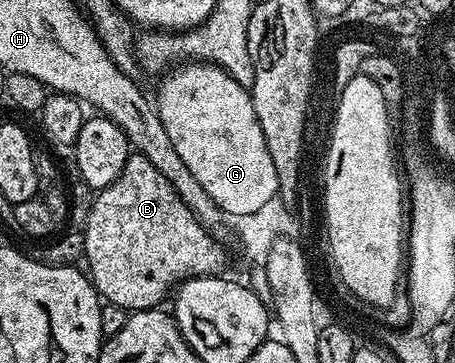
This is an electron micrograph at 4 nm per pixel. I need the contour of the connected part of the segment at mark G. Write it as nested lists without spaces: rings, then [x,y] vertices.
[[[189,62],[174,67],[168,74],[162,75],[159,81],[161,85],[155,95],[155,107],[163,122],[163,130],[167,130],[167,138],[171,138],[171,146],[175,146],[187,170],[199,178],[199,186],[203,186],[203,190],[215,198],[221,211],[230,217],[263,212],[278,195],[277,180],[275,165],[267,150],[255,107],[252,106],[250,89],[235,82],[235,78],[231,78],[231,74],[224,72],[217,64],[204,62]]]

